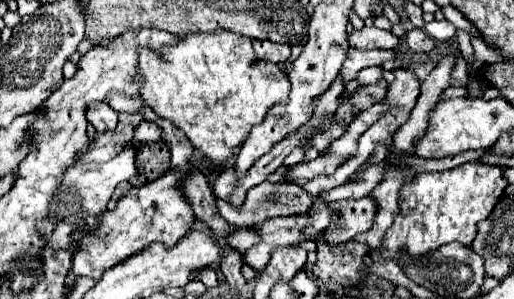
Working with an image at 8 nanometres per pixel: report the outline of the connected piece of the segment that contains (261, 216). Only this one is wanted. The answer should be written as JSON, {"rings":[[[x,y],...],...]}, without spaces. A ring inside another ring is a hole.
{"rings":[[[262,182],[256,188],[252,188],[246,194],[246,202],[240,208],[234,208],[230,204],[226,204],[224,200],[216,200],[216,208],[220,212],[220,216],[236,226],[252,226],[252,224],[262,224],[268,218],[274,216],[290,216],[290,214],[300,214],[300,212],[308,212],[312,208],[312,196],[298,184],[286,184],[286,182]]]}

